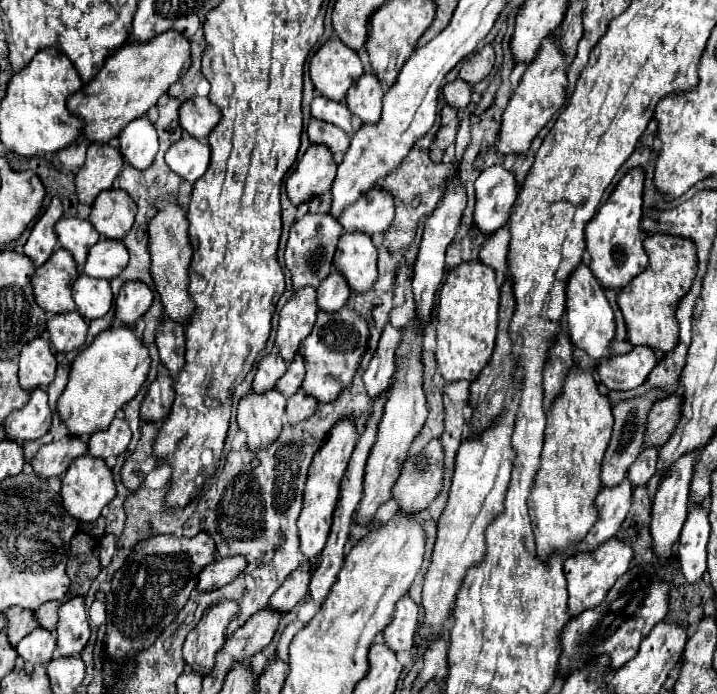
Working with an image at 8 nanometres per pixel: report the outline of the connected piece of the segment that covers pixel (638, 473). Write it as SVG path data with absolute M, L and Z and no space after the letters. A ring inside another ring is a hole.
M644 448L636 462L630 466L628 478L632 486L648 484L648 480L658 474L658 450L660 448Z

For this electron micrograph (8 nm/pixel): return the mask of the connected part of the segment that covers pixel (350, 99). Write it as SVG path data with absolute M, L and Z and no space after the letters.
M364 74L354 86L350 86L346 104L348 110L358 116L364 124L374 124L380 118L384 88L374 74Z

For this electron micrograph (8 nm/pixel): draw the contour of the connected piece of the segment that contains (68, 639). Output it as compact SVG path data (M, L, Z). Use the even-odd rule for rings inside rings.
M76 596L58 610L58 652L60 656L78 656L90 638L84 598Z

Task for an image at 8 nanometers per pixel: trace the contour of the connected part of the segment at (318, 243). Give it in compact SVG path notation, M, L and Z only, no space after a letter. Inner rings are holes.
M306 214L304 218L296 220L290 228L290 238L286 244L286 268L290 270L294 290L302 290L306 286L316 288L332 270L332 256L342 236L342 226L334 222L330 214Z

